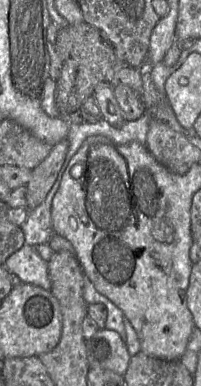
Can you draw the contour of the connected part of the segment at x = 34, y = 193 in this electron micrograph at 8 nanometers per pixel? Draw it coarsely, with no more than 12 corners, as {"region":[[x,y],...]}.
{"region":[[63,139],[33,169],[26,209],[34,210],[55,183],[67,151]]}

